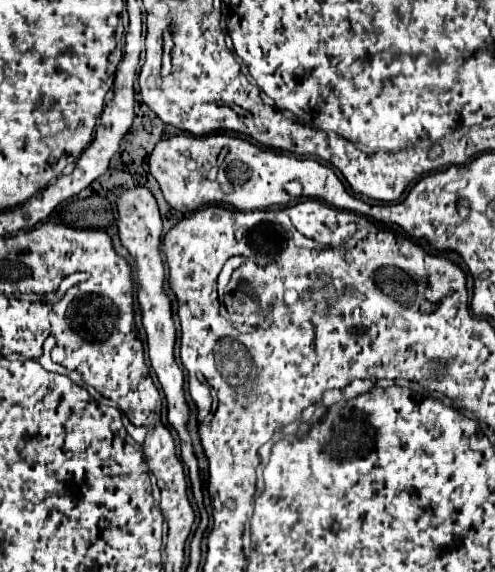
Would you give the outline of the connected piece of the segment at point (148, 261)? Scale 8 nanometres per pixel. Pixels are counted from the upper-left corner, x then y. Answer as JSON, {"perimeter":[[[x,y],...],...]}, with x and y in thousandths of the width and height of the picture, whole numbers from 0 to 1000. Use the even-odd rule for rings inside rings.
{"perimeter":[[[295,327],[275,330],[251,330],[251,337],[238,348],[238,407],[246,428],[263,439],[263,446],[275,456],[275,488],[283,498],[279,526],[287,537],[287,565],[299,586],[299,624],[303,638],[331,680],[335,701],[339,701],[339,740],[360,753],[368,774],[384,774],[380,760],[380,733],[384,733],[384,712],[372,694],[372,656],[360,645],[352,631],[352,596],[356,596],[356,572],[347,561],[347,537],[343,523],[331,512],[331,463],[323,449],[323,414],[327,414],[327,383],[315,358],[315,348]]]}

